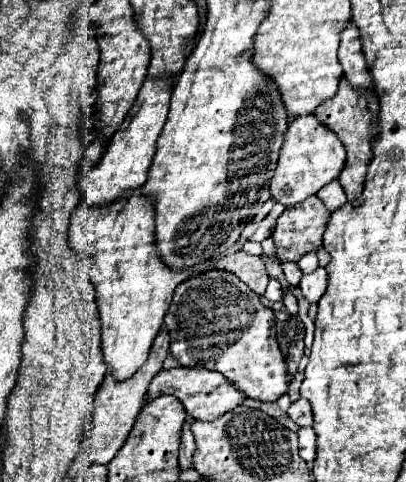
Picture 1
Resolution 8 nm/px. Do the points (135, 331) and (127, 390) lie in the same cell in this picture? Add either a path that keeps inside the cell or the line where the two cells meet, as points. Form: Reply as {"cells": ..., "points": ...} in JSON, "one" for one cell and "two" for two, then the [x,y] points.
{"cells":"two","points":[[108,372],[113,375],[113,378],[121,382],[132,377],[147,361],[152,343],[162,328]]}

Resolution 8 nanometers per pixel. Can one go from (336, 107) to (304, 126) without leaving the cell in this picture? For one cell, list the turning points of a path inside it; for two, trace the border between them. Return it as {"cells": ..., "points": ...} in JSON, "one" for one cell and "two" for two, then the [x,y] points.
{"cells":"two","points":[[314,114],[318,121],[321,121],[322,125],[331,129],[338,136],[342,145],[344,145],[347,159],[343,167]]}

